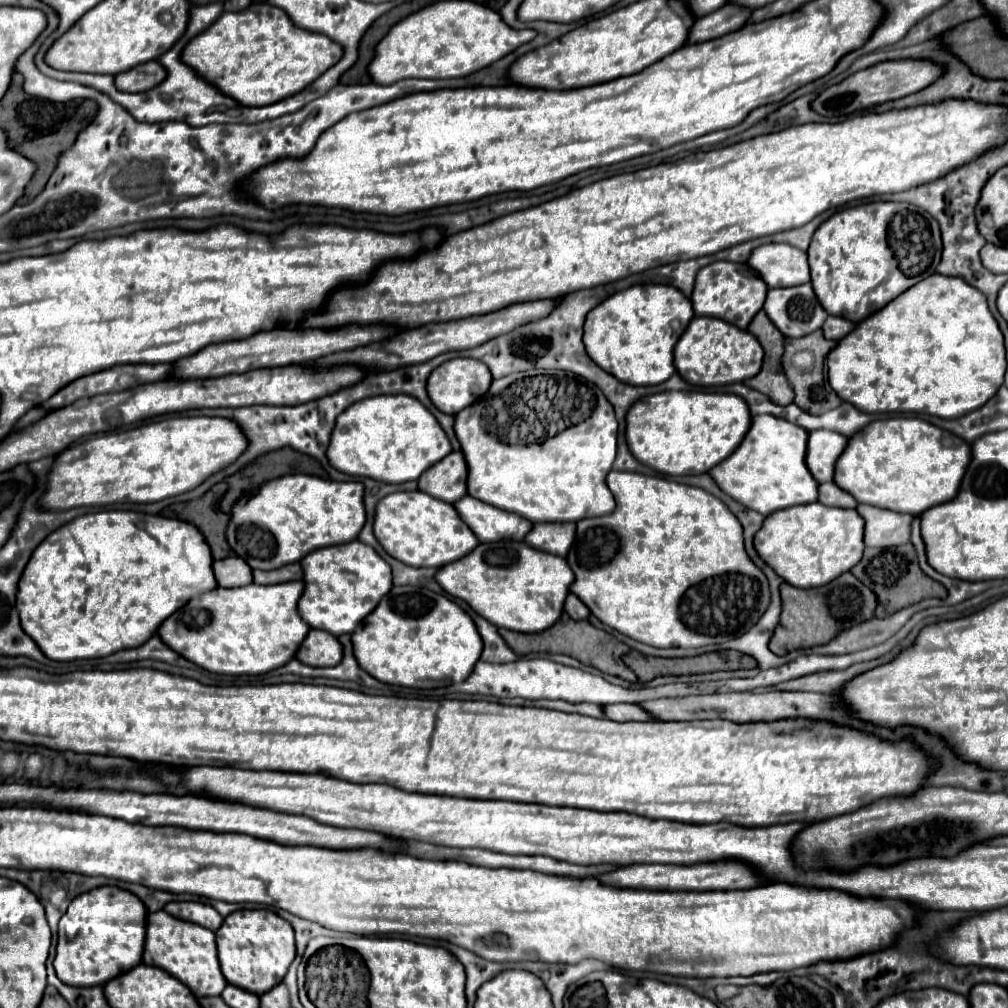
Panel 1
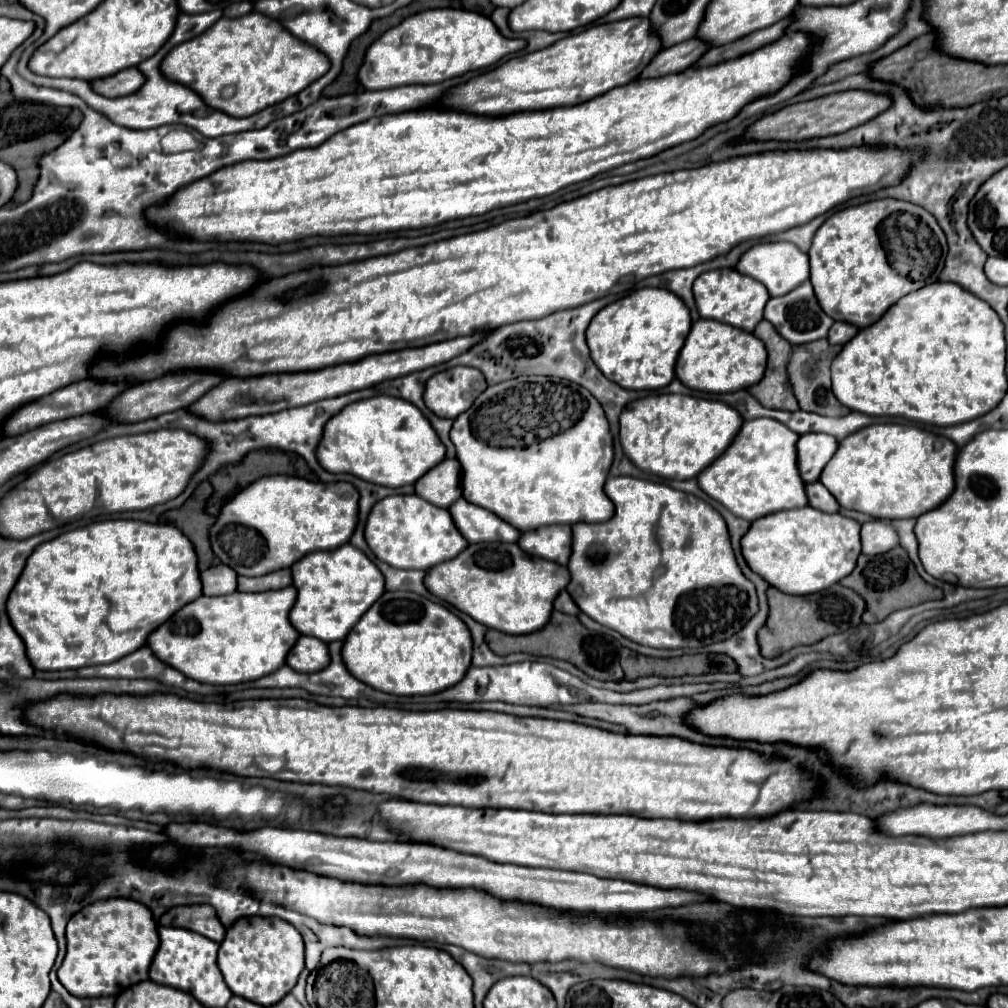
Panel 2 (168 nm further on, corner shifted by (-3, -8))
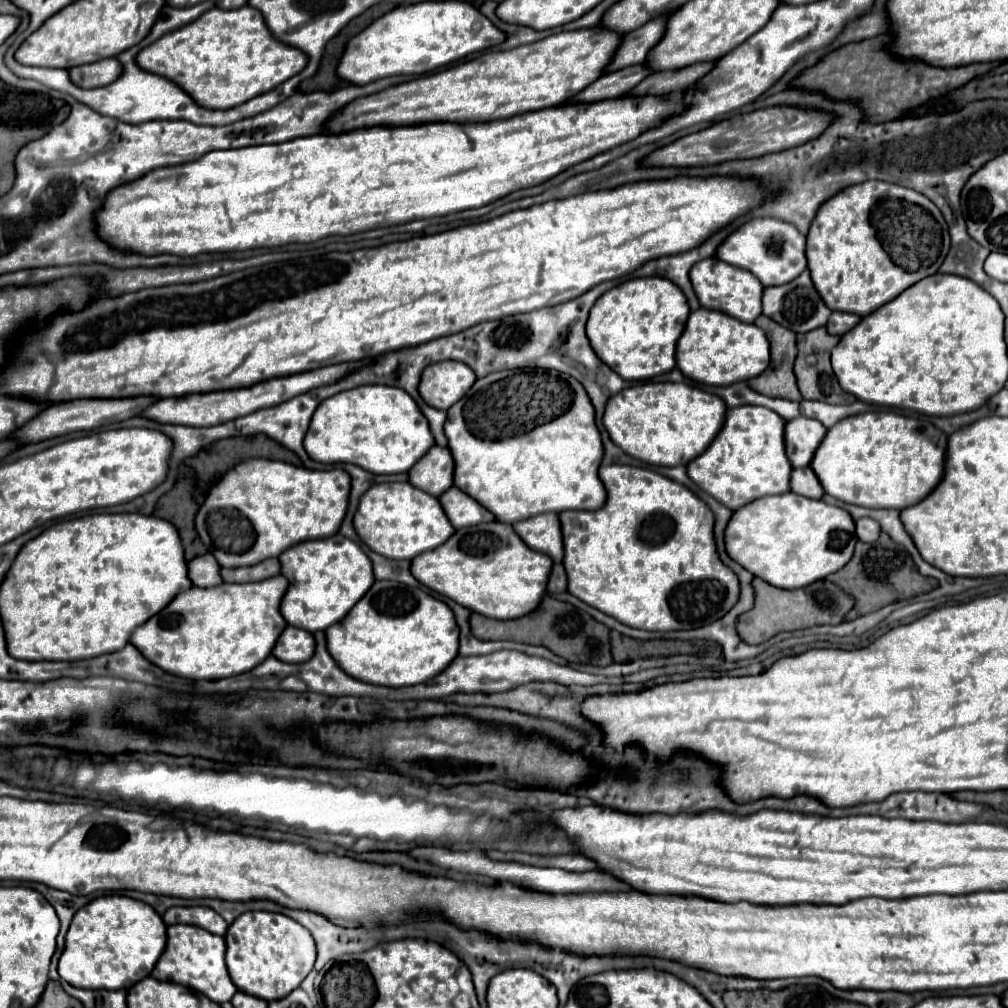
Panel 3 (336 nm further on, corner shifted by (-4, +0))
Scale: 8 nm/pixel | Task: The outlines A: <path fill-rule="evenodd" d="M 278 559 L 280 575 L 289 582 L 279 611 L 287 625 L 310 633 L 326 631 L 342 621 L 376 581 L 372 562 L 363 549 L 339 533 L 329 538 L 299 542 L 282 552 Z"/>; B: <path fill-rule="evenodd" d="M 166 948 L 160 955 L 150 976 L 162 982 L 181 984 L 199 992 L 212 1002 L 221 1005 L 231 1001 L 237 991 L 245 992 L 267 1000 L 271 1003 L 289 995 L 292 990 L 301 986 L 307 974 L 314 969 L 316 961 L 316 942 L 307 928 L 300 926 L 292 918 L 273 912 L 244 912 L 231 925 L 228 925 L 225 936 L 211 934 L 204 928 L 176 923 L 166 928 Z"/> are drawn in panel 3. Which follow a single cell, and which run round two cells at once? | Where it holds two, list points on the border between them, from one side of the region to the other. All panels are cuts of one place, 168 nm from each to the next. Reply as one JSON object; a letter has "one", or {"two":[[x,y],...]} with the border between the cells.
{"A":"one","B":{"two":[[224,937],[226,970],[232,983],[238,990]]}}

